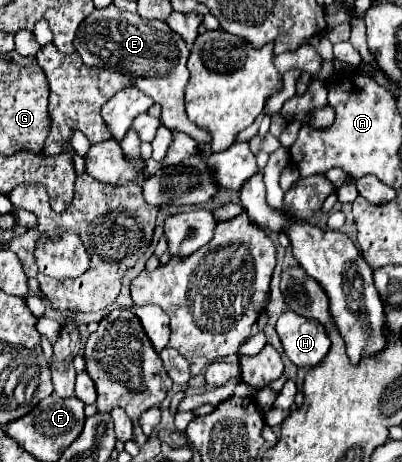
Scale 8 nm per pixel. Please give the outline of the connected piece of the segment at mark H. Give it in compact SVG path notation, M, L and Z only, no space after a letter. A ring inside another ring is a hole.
M287 310L279 316L275 330L281 338L285 356L299 368L317 366L329 352L331 340L317 320Z

